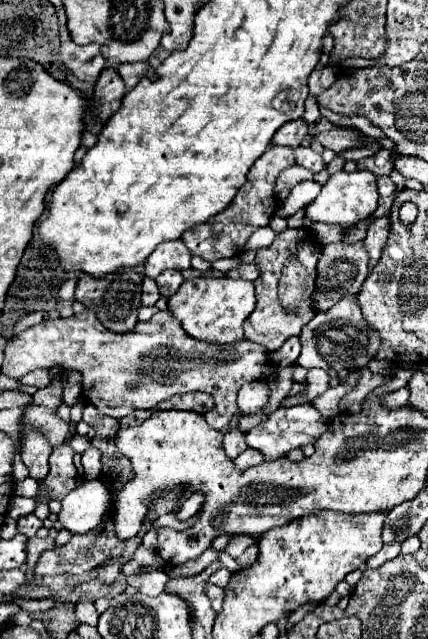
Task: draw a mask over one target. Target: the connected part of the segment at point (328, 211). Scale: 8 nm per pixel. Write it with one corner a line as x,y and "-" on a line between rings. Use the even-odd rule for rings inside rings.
356,170
356,172
336,172
328,178
328,182
322,186
322,192
314,198
314,202
306,208
304,226
310,228
314,222
326,222
326,224
338,224
342,228
348,228
356,224
358,220
370,216
378,206
378,188
376,188
376,176
368,170

